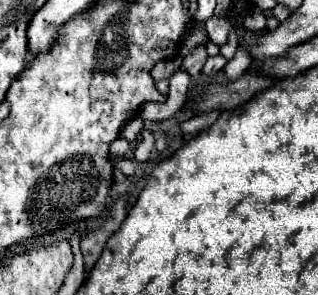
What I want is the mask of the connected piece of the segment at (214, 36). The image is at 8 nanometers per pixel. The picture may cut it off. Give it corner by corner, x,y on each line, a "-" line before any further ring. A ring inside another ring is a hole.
210,16
206,20
206,32
208,38
216,44
224,44
228,38
228,18
218,18
218,16

